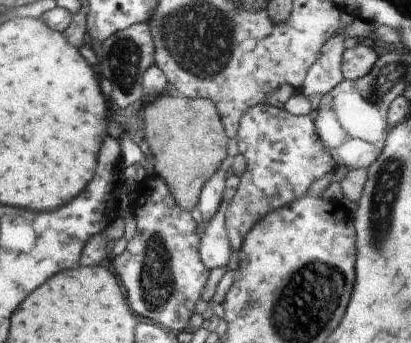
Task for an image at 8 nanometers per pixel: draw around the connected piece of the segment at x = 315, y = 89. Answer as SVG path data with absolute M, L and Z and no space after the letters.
M342 33L334 34L318 52L318 59L307 71L302 84L302 94L307 98L310 95L326 95L343 80L341 64L347 50L344 45L346 38Z

